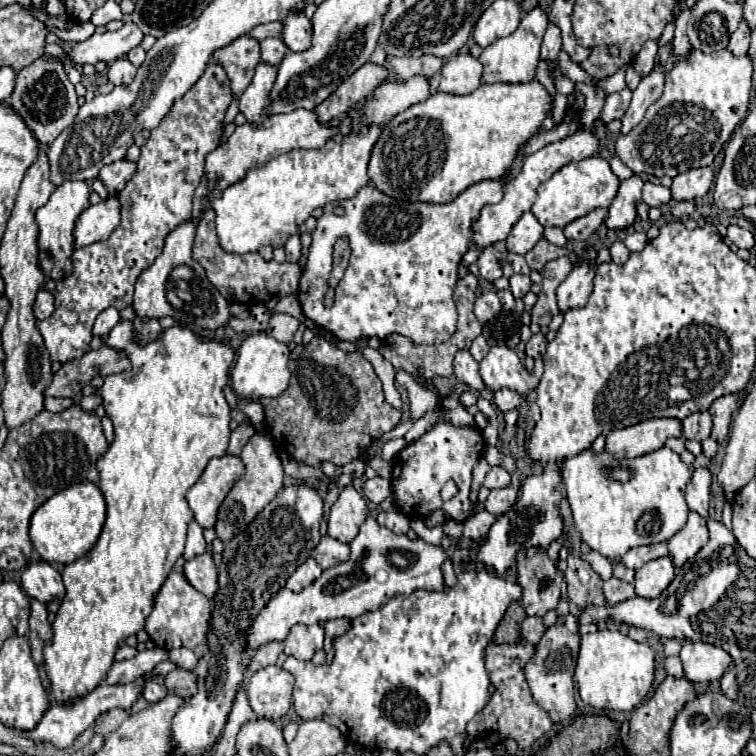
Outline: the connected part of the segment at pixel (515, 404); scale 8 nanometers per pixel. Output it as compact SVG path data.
M500 388L500 390L494 392L494 402L496 402L496 406L498 406L500 412L508 412L508 410L520 408L520 404L524 402L524 396L520 396L520 394L514 392L514 390Z

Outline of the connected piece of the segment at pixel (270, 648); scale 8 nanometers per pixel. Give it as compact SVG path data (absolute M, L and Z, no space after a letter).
M278 642L278 644L266 644L266 648L258 648L258 652L254 652L254 656L250 658L246 674L254 674L256 670L260 670L264 666L276 664L276 658L278 658L280 652L282 652L282 642Z

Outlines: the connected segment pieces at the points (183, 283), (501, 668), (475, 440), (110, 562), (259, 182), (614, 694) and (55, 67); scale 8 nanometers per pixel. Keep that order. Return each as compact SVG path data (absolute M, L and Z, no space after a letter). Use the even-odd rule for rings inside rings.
M190 220L182 226L178 226L170 236L166 238L164 252L156 258L156 262L144 270L136 282L134 292L134 314L142 320L150 318L164 318L170 316L178 320L180 324L198 326L202 330L218 330L228 322L230 314L230 302L208 282L204 268L192 258L192 242L196 234L196 224Z
M522 641L518 644L494 644L494 642L488 644L486 670L488 670L488 676L490 676L492 684L496 686L496 690L490 698L488 708L484 712L480 712L466 728L464 746L468 750L470 748L492 748L492 746L496 746L492 742L504 742L508 738L514 738L522 750L530 750L532 742L538 740L540 736L544 736L552 728L552 720L550 720L548 712L542 710L534 702L530 688L526 684L526 678L522 674L522 668L530 660L532 654L534 654L534 644L524 644ZM486 716L492 716L492 718L488 720ZM484 732L488 732L488 736Z
M438 422L420 440L408 444L398 454L398 464L394 466L392 472L392 490L396 496L396 508L410 520L426 518L434 510L442 508L446 510L446 518L464 522L470 510L474 510L468 492L472 484L472 468L482 456L484 446L486 442L476 428L458 428L446 422ZM448 480L454 480L458 484L458 494L452 500L444 502L440 490Z
M122 320L106 338L110 348L124 350L132 362L130 372L106 376L100 388L106 414L114 422L114 442L102 460L98 460L98 488L108 508L106 522L92 550L64 566L66 596L52 624L52 640L44 646L44 670L50 678L50 694L58 704L68 704L92 692L114 664L116 650L124 646L128 636L144 628L154 608L154 596L184 552L186 528L194 518L184 494L202 476L208 460L228 450L230 406L224 400L222 388L228 384L234 350L216 340L198 340L190 328L180 326L168 328L162 340L140 346L134 344L132 330L132 322Z
M382 126L370 128L366 136L356 136L354 132L350 136L344 136L342 144L336 142L326 142L322 148L316 150L290 150L282 156L272 158L264 166L254 166L246 172L246 176L234 184L230 184L222 196L214 196L212 192L206 194L206 204L214 210L214 224L218 232L218 244L222 250L230 254L248 254L248 252L258 252L262 246L284 246L286 240L292 234L298 234L298 228L308 220L308 216L314 212L318 206L326 206L328 202L334 200L344 200L356 196L360 188L370 184L368 178L368 160L370 152L374 146L374 140L378 140L382 132Z
M596 630L582 636L574 682L580 698L600 710L634 710L648 694L654 680L654 652L648 644L634 642L618 630Z
M42 54L30 66L18 72L10 106L22 116L22 120L28 124L40 144L50 144L64 128L74 122L74 116L78 114L76 98L78 96L74 92L74 84L68 80L64 64L52 54Z

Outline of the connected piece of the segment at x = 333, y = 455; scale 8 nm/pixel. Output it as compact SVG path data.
M316 336L316 338L314 338L314 340L310 342L310 344L306 344L306 346L302 346L302 344L300 344L300 346L296 346L296 348L294 348L294 350L290 352L290 364L288 364L288 368L290 368L290 372L292 372L292 378L290 378L290 386L288 386L288 390L286 390L286 392L283 392L277 398L253 398L253 399L262 399L266 428L268 428L268 434L270 434L270 436L274 438L276 446L278 446L278 448L282 448L282 450L286 450L286 452L288 452L288 454L290 454L290 456L292 456L294 460L298 460L300 464L308 464L308 466L314 466L314 468L318 468L318 466L320 466L322 462L332 462L332 464L336 464L336 466L344 466L344 464L348 464L348 462L352 462L352 460L356 460L356 458L360 458L360 456L362 456L362 452L364 452L364 450L366 450L366 448L368 448L368 446L370 446L370 444L372 444L374 440L378 440L378 438L380 438L382 434L390 432L390 430L392 430L392 428L394 428L394 426L396 426L396 424L400 422L400 418L402 418L402 414L400 414L400 412L398 412L396 408L392 408L392 406L390 406L390 404L386 402L386 398L384 398L384 392L382 392L382 382L380 382L380 380L378 380L378 376L374 374L374 368L372 368L372 364L370 364L370 362L368 362L368 360L366 360L366 358L364 358L364 356L362 356L360 352L344 352L344 350L340 350L340 348L338 348L336 344L330 344L328 340L324 340L324 338L318 338L318 336Z

